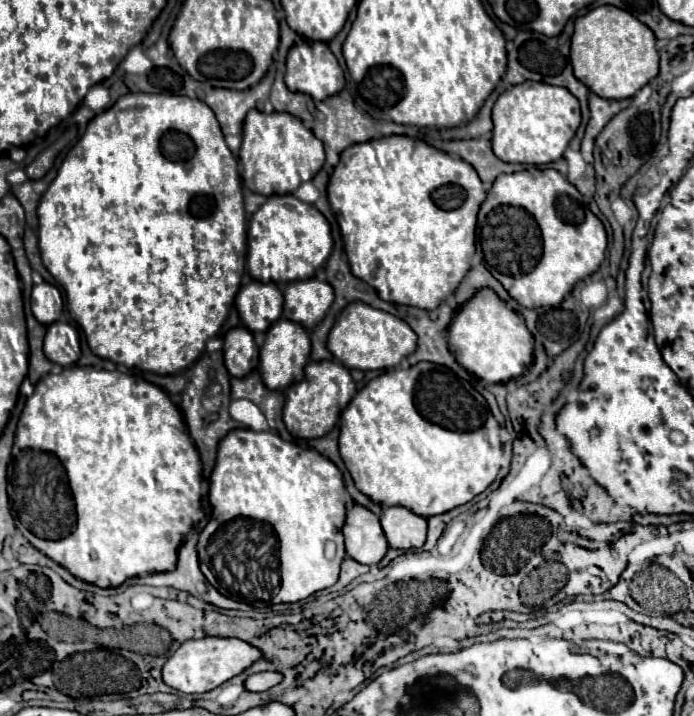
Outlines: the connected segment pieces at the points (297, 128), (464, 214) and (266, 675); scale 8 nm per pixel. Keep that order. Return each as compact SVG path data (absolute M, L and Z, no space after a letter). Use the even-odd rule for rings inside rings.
M252 109L244 121L242 147L240 147L240 163L242 163L242 179L244 185L260 195L286 195L292 193L300 183L310 181L316 171L324 165L324 145L314 137L310 129L302 125L302 121L290 113L262 113Z
M388 135L350 145L340 155L340 163L328 181L328 201L340 225L352 273L374 287L384 301L420 309L438 307L468 273L478 209L484 199L486 191L470 163L406 135Z
M262 671L262 673L250 675L250 677L246 679L244 687L246 687L248 691L262 693L262 691L268 691L268 689L272 689L274 685L282 683L282 679L284 679L284 675L278 673L278 671Z

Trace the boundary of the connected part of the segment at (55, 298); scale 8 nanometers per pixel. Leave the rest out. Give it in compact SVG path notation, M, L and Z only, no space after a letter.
M50 283L34 285L32 291L32 313L42 325L50 325L58 321L62 313L62 295Z

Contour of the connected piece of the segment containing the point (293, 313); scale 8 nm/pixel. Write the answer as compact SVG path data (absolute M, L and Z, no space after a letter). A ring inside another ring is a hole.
M316 277L290 281L284 289L284 319L304 323L306 329L312 329L322 321L328 307L334 301L332 285Z

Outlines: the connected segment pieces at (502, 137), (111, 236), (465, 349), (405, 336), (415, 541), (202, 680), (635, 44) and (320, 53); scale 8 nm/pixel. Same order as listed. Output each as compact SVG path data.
M524 81L504 91L492 109L492 149L506 163L544 165L562 157L580 125L580 103L564 87Z
M128 93L122 95L110 109L98 113L86 127L86 133L78 145L68 153L64 163L58 169L56 179L46 189L40 207L40 253L42 263L50 275L64 287L68 309L72 319L80 323L86 333L88 345L94 355L122 363L126 367L136 367L142 371L152 371L158 375L172 375L190 367L206 347L206 341L218 333L228 309L240 289L240 277L244 273L244 251L246 251L246 213L242 199L242 183L238 173L238 161L230 153L224 135L220 131L214 111L190 97L166 95L166 93Z
M488 287L478 289L454 315L450 327L448 327L448 347L456 361L476 377L484 379L486 383L506 383L514 377L520 377L522 371L532 363L532 347L534 339L532 333L526 329L524 319L506 307L506 303Z
M356 301L342 309L336 325L328 335L328 349L334 359L338 359L348 369L388 369L396 367L402 357L410 355L416 349L416 333L402 319L386 311L374 309L362 301Z
M406 507L384 509L380 521L394 549L420 549L426 541L426 519Z
M202 637L202 639L190 639L180 645L180 649L168 659L168 663L162 669L162 677L166 685L170 685L176 691L182 693L206 693L222 685L224 681L240 675L244 669L248 669L252 663L262 659L262 651L254 647L248 641L236 639L236 637Z
M602 5L576 21L570 61L576 79L580 79L590 91L604 99L626 99L658 75L656 37L632 13Z
M300 41L296 43L290 51L288 51L288 59L286 59L286 85L290 91L298 91L298 93L306 93L310 95L314 101L322 101L326 97L336 95L338 91L344 89L344 71L338 63L338 59L334 57L334 53L330 51L330 47L324 41Z

